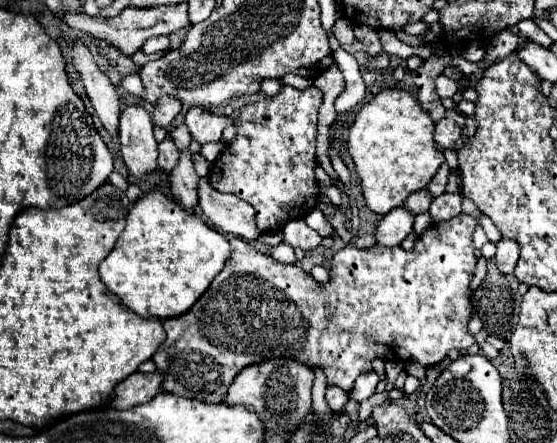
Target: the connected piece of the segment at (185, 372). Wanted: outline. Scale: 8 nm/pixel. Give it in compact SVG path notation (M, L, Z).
M457 215L453 219L447 219L447 221L441 221L441 223L433 223L427 227L427 231L423 235L419 235L419 239L415 241L415 247L411 251L405 251L401 245L399 247L383 247L383 245L373 245L369 249L357 249L357 247L345 247L341 251L337 251L331 259L331 265L329 265L329 281L327 283L317 283L309 273L305 273L301 267L297 265L281 265L277 261L273 261L269 255L263 255L259 251L255 251L249 243L245 243L243 239L239 237L231 237L229 243L231 243L231 255L223 267L223 271L213 279L213 283L207 287L207 291L197 299L197 303L183 315L179 317L171 317L171 319L165 319L163 321L163 327L165 327L165 333L167 333L167 339L165 343L159 347L159 351L153 355L153 363L157 367L157 373L161 375L161 389L165 393L171 393L171 395L179 395L179 397L189 397L189 399L199 399L199 401L207 401L207 403L223 403L225 401L225 395L227 395L227 389L229 385L233 383L233 379L237 377L237 373L249 365L255 365L255 363L263 363L267 359L277 359L277 357L283 357L283 359L295 359L299 363L305 363L307 367L311 369L323 369L323 375L327 379L327 385L335 385L335 387L341 387L343 391L351 391L355 379L363 373L369 373L373 371L373 359L389 359L391 361L419 361L423 367L431 367L431 365L437 365L439 361L443 361L447 357L449 351L453 349L459 349L459 351L467 351L473 343L475 343L475 337L469 333L467 325L471 321L471 279L475 275L475 265L477 265L477 257L475 257L475 247L473 247L473 229L475 229L477 221L471 217L471 215Z

